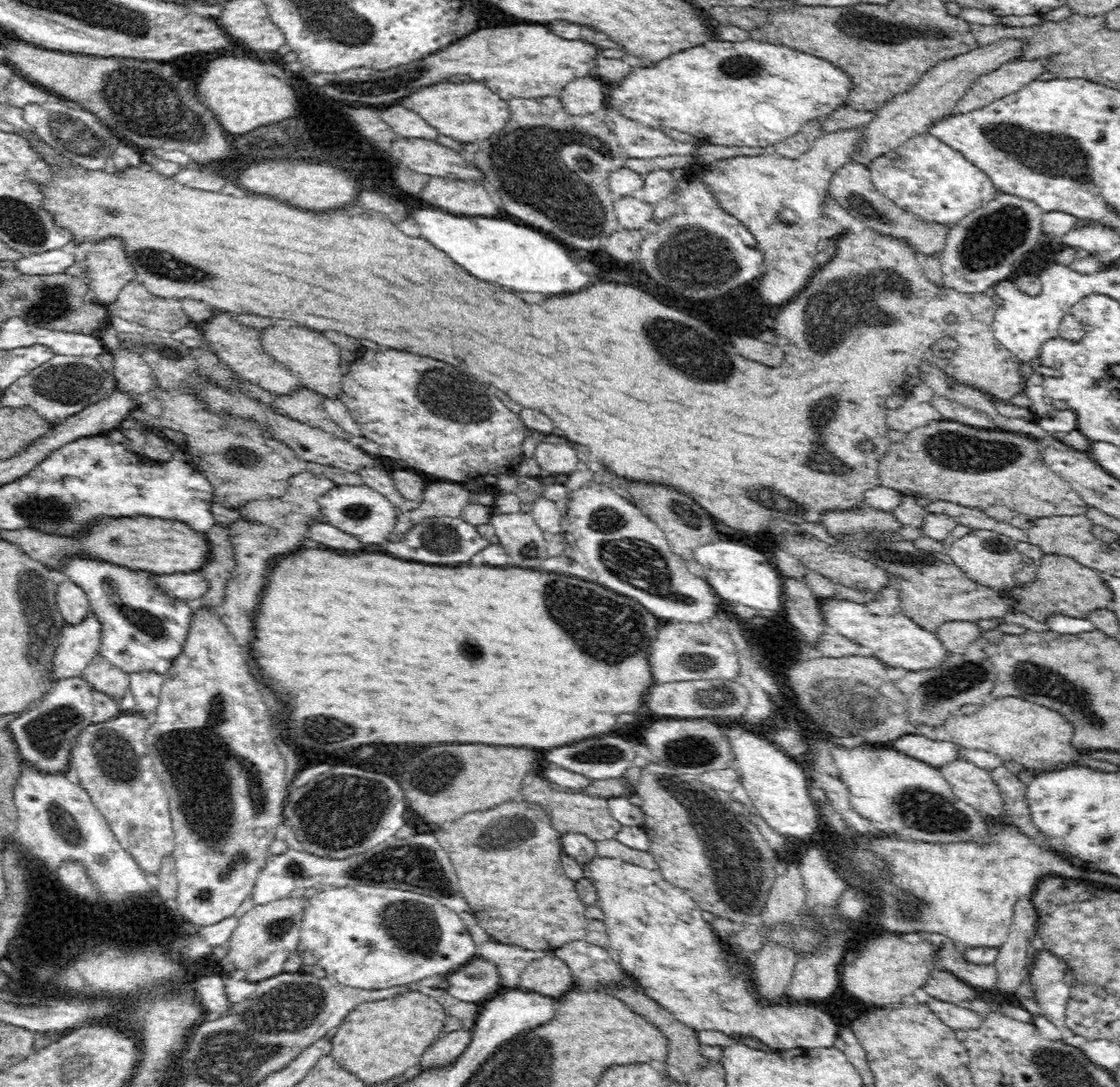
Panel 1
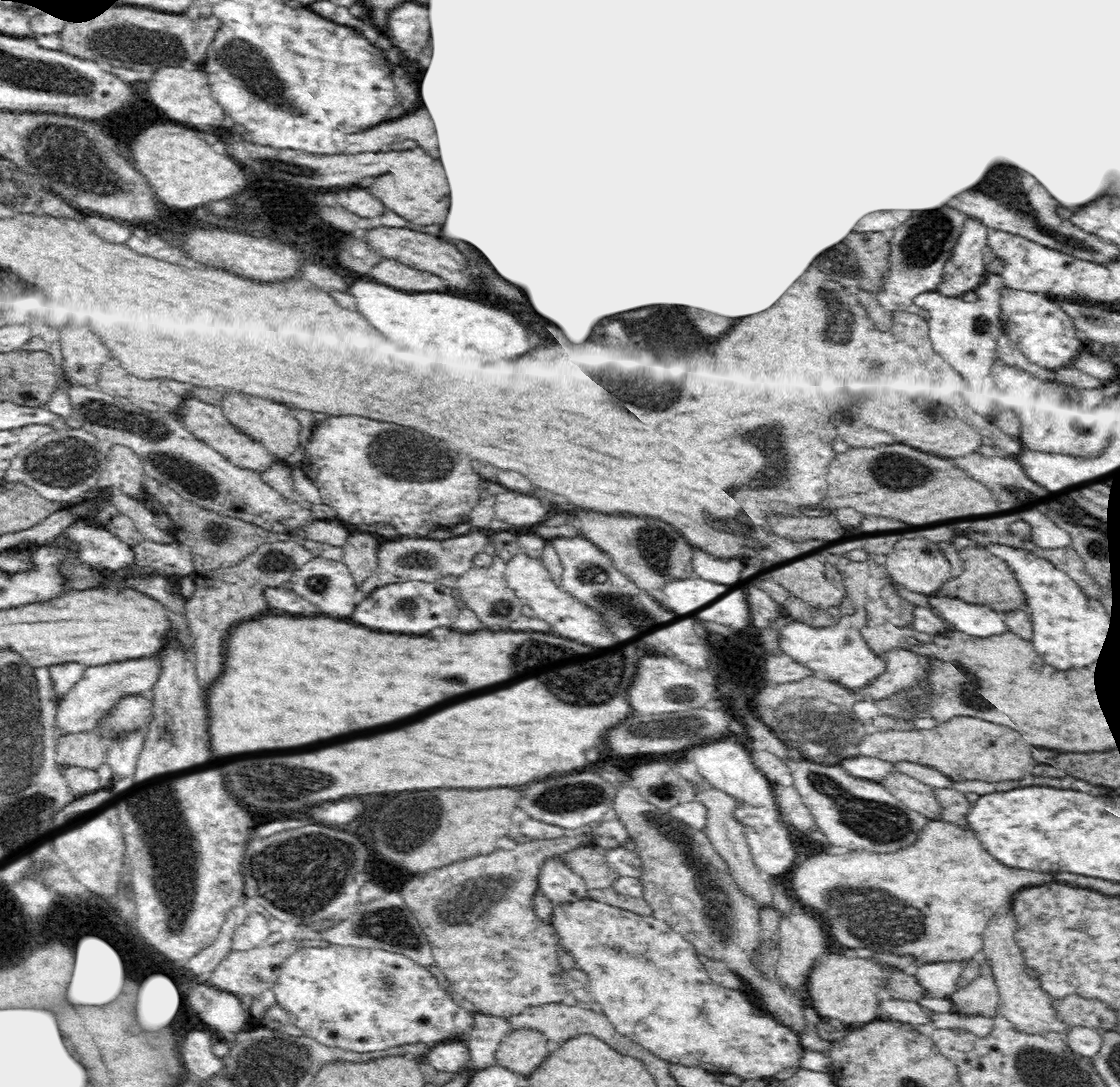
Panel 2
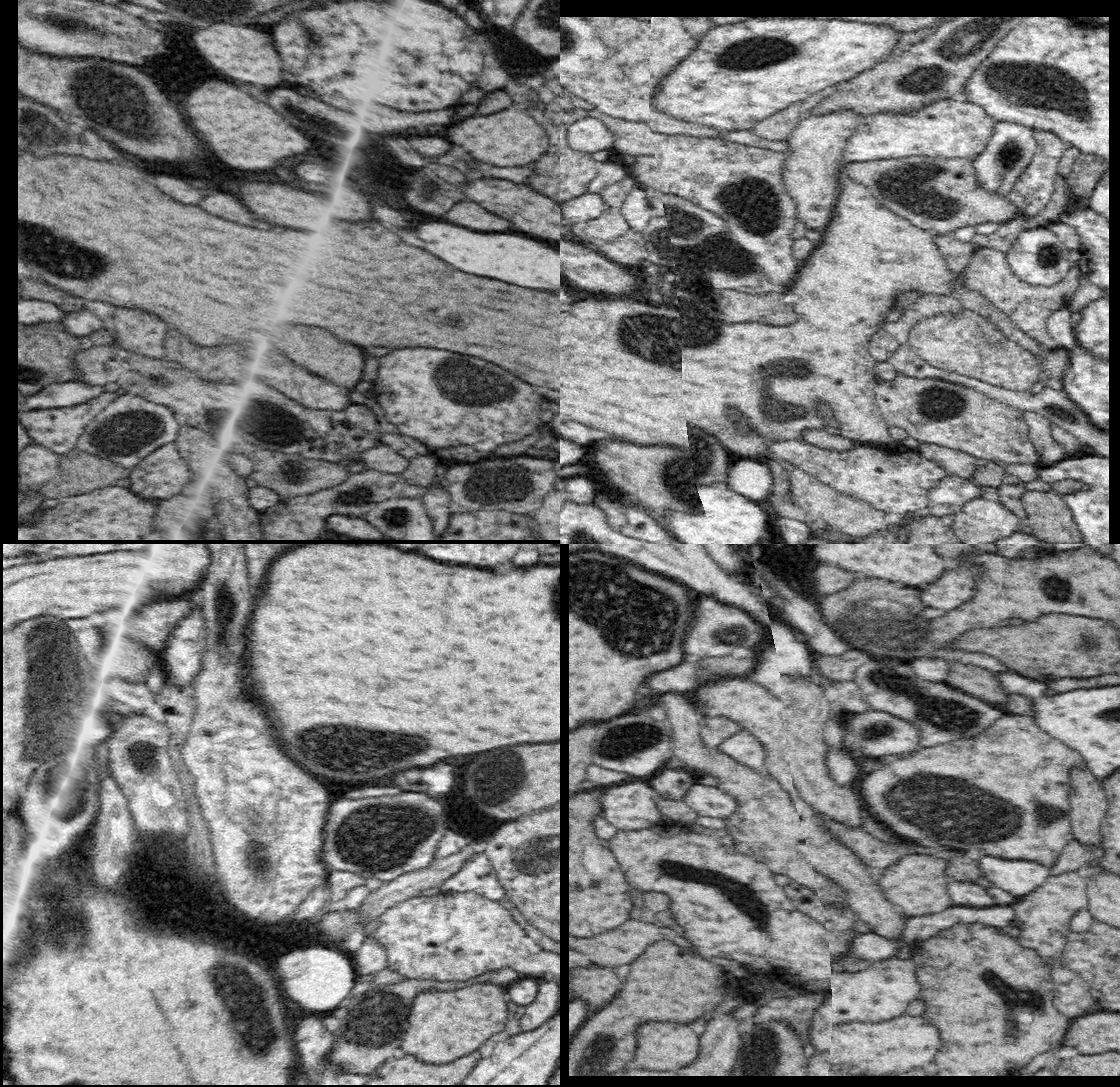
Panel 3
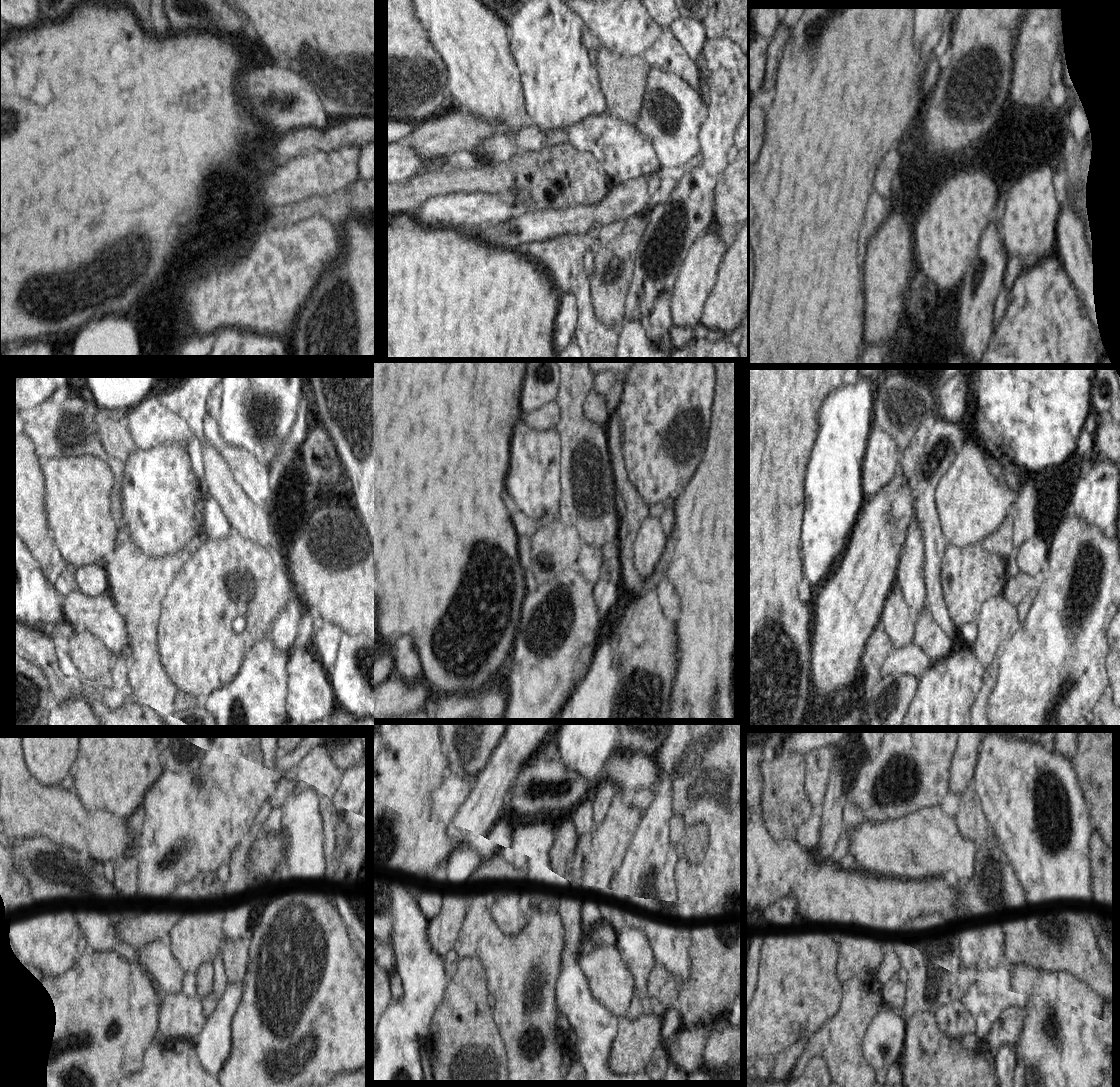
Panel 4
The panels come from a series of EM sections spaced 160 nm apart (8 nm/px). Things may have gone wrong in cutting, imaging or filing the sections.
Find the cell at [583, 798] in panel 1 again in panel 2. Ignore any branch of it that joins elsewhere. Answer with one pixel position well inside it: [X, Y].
[590, 863]

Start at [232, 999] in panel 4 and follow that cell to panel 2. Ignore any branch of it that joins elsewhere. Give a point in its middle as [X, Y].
[939, 980]

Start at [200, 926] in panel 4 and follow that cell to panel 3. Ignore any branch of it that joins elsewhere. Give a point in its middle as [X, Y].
[915, 885]

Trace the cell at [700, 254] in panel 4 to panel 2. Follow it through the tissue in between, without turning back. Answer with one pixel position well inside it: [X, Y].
[206, 422]

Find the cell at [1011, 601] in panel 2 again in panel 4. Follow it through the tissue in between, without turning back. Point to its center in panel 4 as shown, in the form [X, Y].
[636, 1041]

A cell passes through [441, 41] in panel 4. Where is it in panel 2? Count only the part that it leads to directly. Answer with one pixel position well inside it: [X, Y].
[97, 627]

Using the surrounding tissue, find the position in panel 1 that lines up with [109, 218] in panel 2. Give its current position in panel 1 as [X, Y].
[161, 155]

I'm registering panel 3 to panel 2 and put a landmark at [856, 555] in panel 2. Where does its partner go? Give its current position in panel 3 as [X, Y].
[928, 507]

